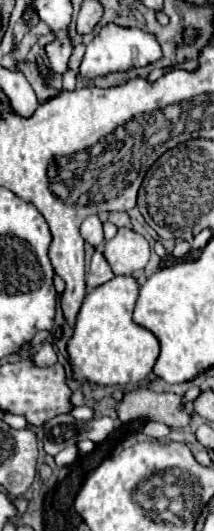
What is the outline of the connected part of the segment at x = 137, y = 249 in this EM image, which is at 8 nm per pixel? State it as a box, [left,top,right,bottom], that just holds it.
[104,228,150,274]

